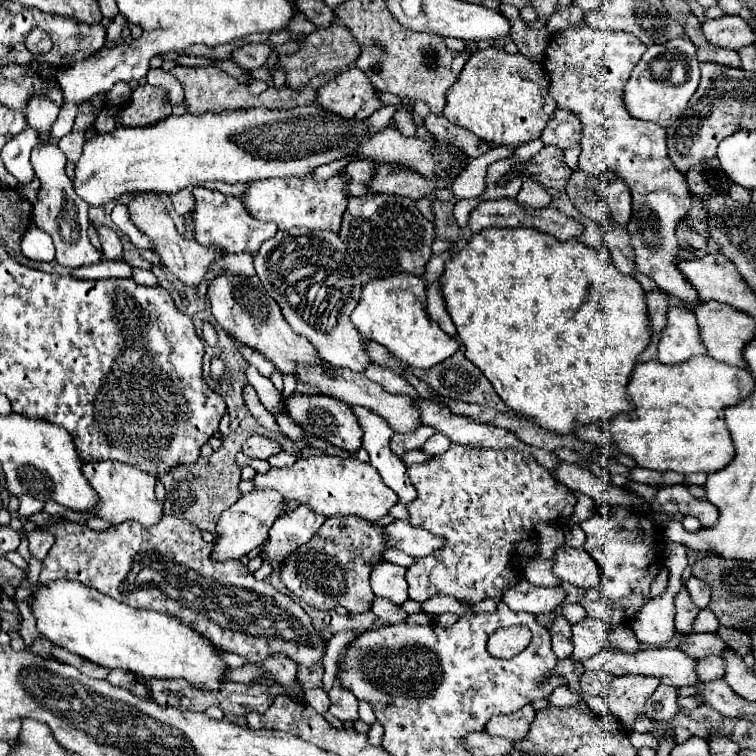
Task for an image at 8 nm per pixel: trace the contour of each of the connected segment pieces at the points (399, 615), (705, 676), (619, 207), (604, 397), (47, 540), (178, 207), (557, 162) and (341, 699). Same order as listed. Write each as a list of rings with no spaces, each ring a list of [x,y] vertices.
[[[374,598],[370,610],[378,616],[378,620],[382,624],[400,624],[408,616],[406,612],[400,610],[400,606],[396,606],[396,604],[392,604],[390,600],[384,600],[384,598]]]
[[[708,656],[698,660],[696,674],[700,680],[718,680],[724,676],[724,660],[720,656]]]
[[[614,180],[608,184],[606,202],[610,208],[612,224],[626,226],[630,220],[630,214],[632,214],[632,196],[630,196],[628,186],[622,180]]]
[[[486,228],[470,238],[470,242],[452,254],[446,260],[444,274],[440,278],[440,292],[446,302],[446,310],[456,324],[458,338],[466,346],[466,358],[480,368],[480,372],[490,380],[496,394],[502,398],[502,402],[512,408],[514,412],[520,412],[532,420],[536,420],[542,428],[554,430],[554,432],[572,432],[576,424],[592,424],[592,422],[606,422],[618,416],[620,412],[630,412],[632,402],[626,396],[626,384],[632,374],[632,368],[636,364],[636,358],[646,350],[650,342],[650,324],[646,318],[646,302],[644,302],[644,290],[638,280],[632,276],[624,276],[616,270],[609,250],[603,246],[600,250],[588,248],[586,244],[578,242],[576,238],[560,242],[550,234],[544,234],[534,228]]]
[[[34,530],[30,536],[28,536],[28,542],[30,542],[30,554],[36,558],[36,560],[44,560],[48,556],[48,550],[52,548],[54,544],[54,538],[52,534],[48,532],[42,532],[42,530]]]
[[[192,186],[188,188],[182,188],[178,190],[176,194],[170,194],[170,200],[172,200],[172,206],[176,210],[176,214],[186,214],[188,210],[194,208],[194,196],[192,196]]]
[[[544,146],[526,168],[526,174],[534,180],[550,186],[550,188],[564,188],[570,178],[570,168],[564,162],[564,152],[558,146]]]
[[[334,684],[328,696],[332,702],[330,714],[340,718],[342,722],[358,720],[358,702],[356,702],[356,696],[352,696],[352,692],[348,692],[346,688],[340,688],[340,684]]]

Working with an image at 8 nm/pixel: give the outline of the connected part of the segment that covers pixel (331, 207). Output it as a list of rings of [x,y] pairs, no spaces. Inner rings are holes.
[[[336,174],[330,180],[316,184],[310,176],[304,178],[288,178],[288,180],[258,180],[246,186],[242,194],[242,204],[250,216],[264,222],[274,222],[278,230],[292,228],[308,228],[308,230],[340,230],[340,220],[348,204],[346,182]]]

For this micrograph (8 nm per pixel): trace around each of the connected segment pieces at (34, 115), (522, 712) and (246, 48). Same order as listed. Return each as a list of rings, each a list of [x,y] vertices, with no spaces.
[[[32,96],[26,108],[28,126],[36,128],[36,132],[48,132],[48,128],[52,128],[58,113],[59,108],[46,96]]]
[[[524,706],[512,714],[500,714],[500,716],[492,716],[492,720],[488,720],[486,730],[492,736],[504,736],[510,740],[520,740],[526,736],[532,720],[534,720],[536,710],[532,706]]]
[[[266,42],[264,44],[244,44],[236,48],[228,56],[228,60],[232,60],[234,64],[240,64],[246,72],[250,72],[250,70],[260,68],[266,62],[266,58],[270,56],[270,52],[272,52],[272,46]]]

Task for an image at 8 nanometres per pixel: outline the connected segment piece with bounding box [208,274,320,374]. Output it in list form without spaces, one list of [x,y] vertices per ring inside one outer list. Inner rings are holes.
[[[220,274],[208,282],[208,300],[216,322],[232,338],[260,350],[268,360],[276,364],[280,372],[294,374],[294,364],[312,364],[320,360],[316,348],[306,338],[292,332],[278,304],[264,292],[264,288],[260,288],[258,276]]]

